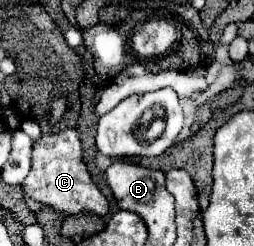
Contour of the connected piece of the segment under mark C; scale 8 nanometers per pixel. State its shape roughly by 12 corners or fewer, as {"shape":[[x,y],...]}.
{"shape":[[77,129],[41,133],[21,189],[65,217],[107,215]]}

